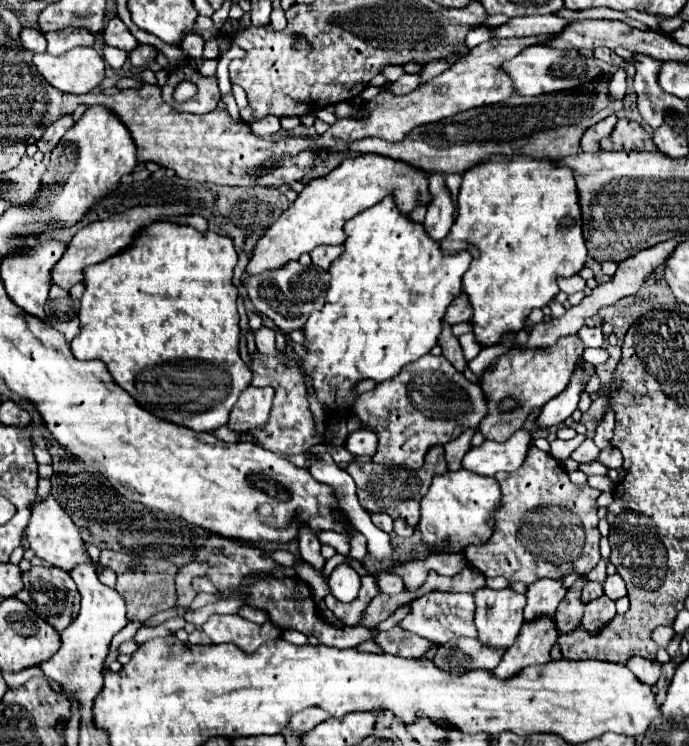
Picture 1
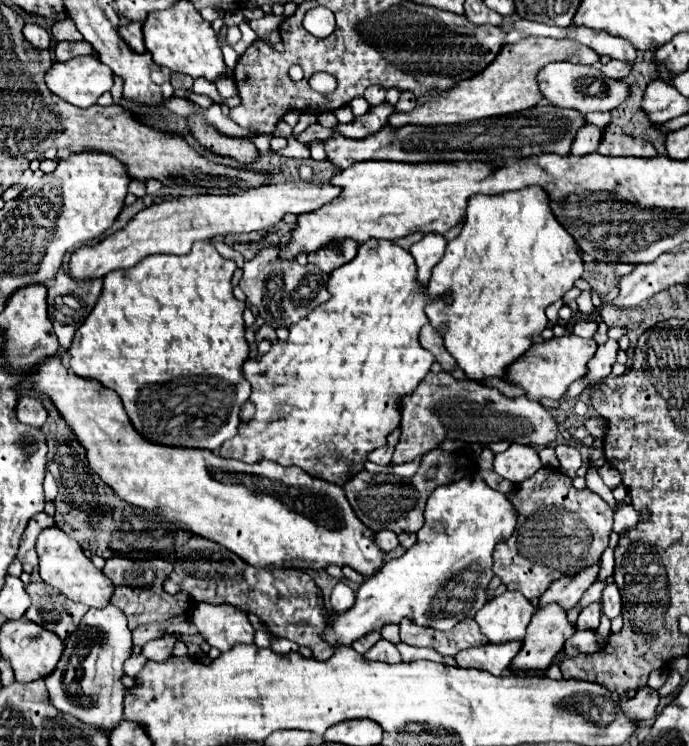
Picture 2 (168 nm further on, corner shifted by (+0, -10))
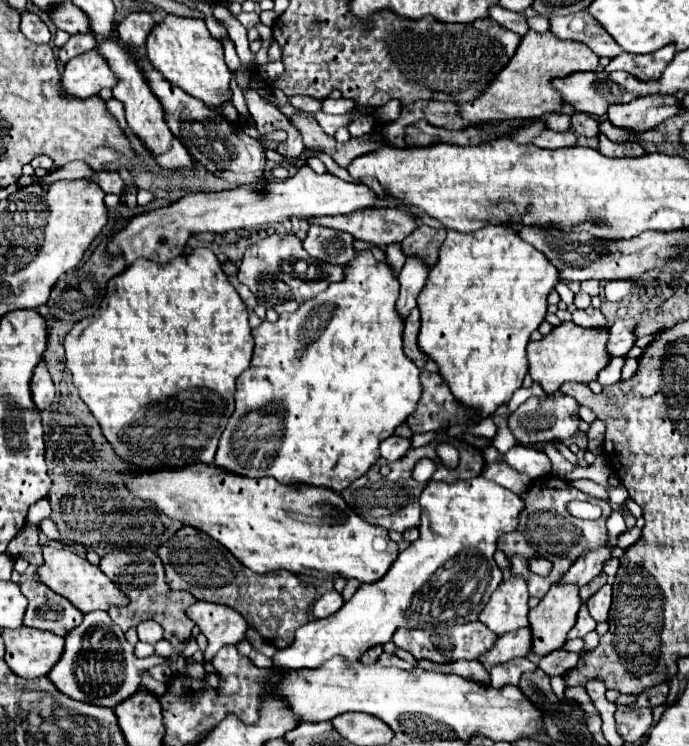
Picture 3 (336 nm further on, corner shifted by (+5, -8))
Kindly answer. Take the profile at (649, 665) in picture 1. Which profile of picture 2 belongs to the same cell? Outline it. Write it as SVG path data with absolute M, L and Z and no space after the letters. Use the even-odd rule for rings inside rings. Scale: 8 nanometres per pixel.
M641 688L635 692L633 698L623 702L621 708L623 712L627 712L627 716L631 716L631 720L635 720L635 724L639 724L639 722L653 720L657 716L657 704L659 704L657 692L649 688Z

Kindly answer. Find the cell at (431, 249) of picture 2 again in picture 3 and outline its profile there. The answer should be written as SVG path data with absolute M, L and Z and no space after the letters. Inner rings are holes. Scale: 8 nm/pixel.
M418 254L406 256L406 264L404 264L402 272L398 274L400 296L396 302L396 310L402 316L408 316L410 310L416 306L416 296L420 294L426 278L428 278L428 270L430 270L428 264Z

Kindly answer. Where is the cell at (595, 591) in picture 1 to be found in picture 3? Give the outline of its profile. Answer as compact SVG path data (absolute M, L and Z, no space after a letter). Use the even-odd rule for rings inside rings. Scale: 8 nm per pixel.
M582 604L582 606L580 606L580 612L578 612L578 620L576 620L574 628L568 632L568 638L570 638L570 640L572 640L572 638L584 638L584 636L586 636L588 632L592 632L594 628L596 628L596 622L594 622L594 618L590 616L586 604Z

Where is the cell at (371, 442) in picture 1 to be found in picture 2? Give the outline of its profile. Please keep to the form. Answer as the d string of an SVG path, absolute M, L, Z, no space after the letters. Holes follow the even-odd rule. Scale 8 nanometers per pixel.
M381 446L381 448L377 448L377 450L373 450L369 454L369 460L375 462L375 464L379 464L379 466L389 466L393 450L395 450L393 446Z

